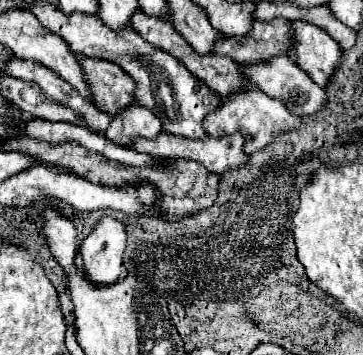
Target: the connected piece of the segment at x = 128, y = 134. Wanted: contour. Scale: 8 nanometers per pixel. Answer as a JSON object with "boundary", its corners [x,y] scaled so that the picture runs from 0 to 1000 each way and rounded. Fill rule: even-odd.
{"boundary":[[[369,296],[369,307],[347,307],[347,318],[325,318],[325,330],[309,330],[287,380],[320,408],[353,408],[380,386],[424,392],[435,375],[446,375],[441,335],[413,307]]]}

